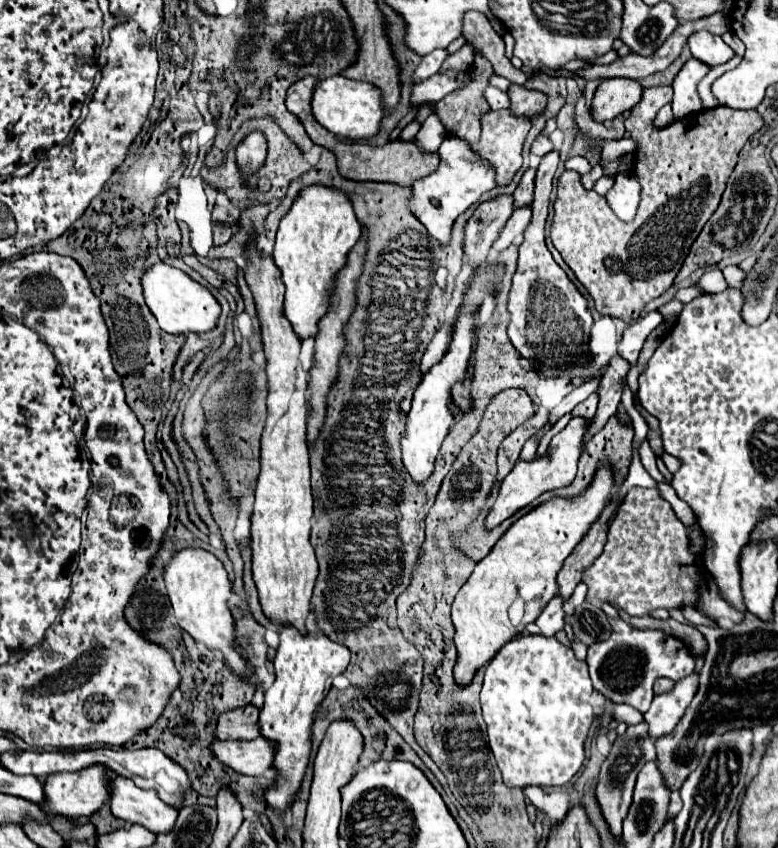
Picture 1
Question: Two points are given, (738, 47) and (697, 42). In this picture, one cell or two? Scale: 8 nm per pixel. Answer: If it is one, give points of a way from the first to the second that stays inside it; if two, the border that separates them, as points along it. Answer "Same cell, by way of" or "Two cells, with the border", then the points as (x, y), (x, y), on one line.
Two cells, with the border (721, 35), (721, 37), (724, 39), (724, 42), (726, 42), (726, 44), (728, 44), (728, 46), (730, 46), (732, 50), (734, 50), (735, 54)

